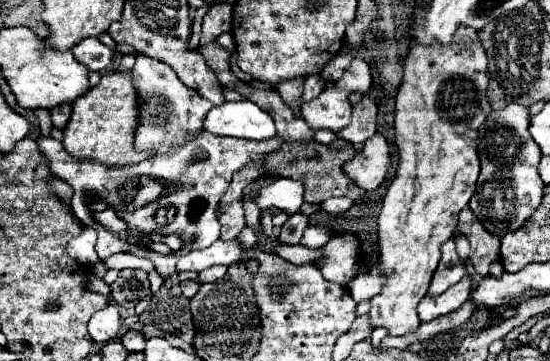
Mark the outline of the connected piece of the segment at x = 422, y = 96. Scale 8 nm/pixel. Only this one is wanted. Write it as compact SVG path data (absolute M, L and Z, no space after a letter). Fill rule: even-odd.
M460 27L454 41L448 47L442 45L416 45L404 67L402 87L396 97L396 147L398 147L398 171L388 187L382 201L382 213L378 217L378 243L380 243L380 263L388 271L382 291L372 299L370 323L384 327L390 335L406 335L418 329L420 319L416 307L426 295L430 279L440 261L440 247L444 241L452 239L458 225L458 213L468 205L476 189L476 179L480 173L480 157L476 149L478 129L490 115L492 107L486 97L488 75L486 75L486 53L480 45L478 33L470 27Z

